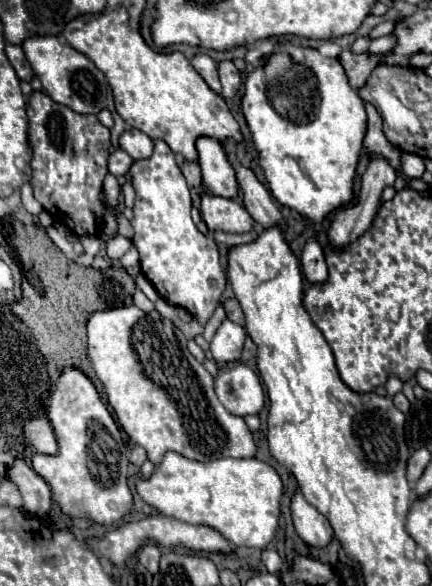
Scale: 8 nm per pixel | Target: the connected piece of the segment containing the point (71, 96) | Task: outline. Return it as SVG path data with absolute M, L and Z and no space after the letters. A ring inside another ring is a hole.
M55 36L45 38L27 38L23 42L23 52L33 66L35 74L39 76L45 92L55 100L57 104L63 104L79 114L99 114L103 108L107 108L107 80L105 74L81 52L73 50L71 46L63 44Z

